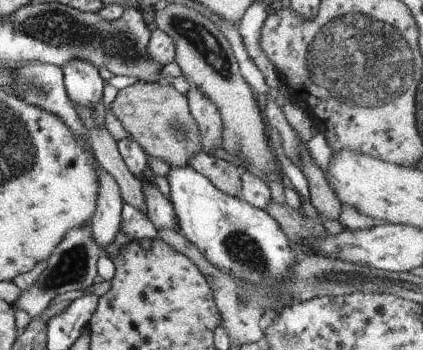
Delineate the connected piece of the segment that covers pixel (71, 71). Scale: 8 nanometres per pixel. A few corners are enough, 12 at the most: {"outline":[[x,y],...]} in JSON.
{"outline":[[86,60],[61,69],[68,98],[94,108],[104,84],[99,69]]}

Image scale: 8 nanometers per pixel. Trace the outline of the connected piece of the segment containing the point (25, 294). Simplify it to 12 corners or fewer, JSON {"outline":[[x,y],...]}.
{"outline":[[68,230],[42,276],[12,306],[32,319],[54,297],[97,282],[100,246]]}

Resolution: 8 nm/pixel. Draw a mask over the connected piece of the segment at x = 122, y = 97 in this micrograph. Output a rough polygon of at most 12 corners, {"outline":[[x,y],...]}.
{"outline":[[170,80],[119,90],[111,108],[170,168],[202,152],[187,96]]}

